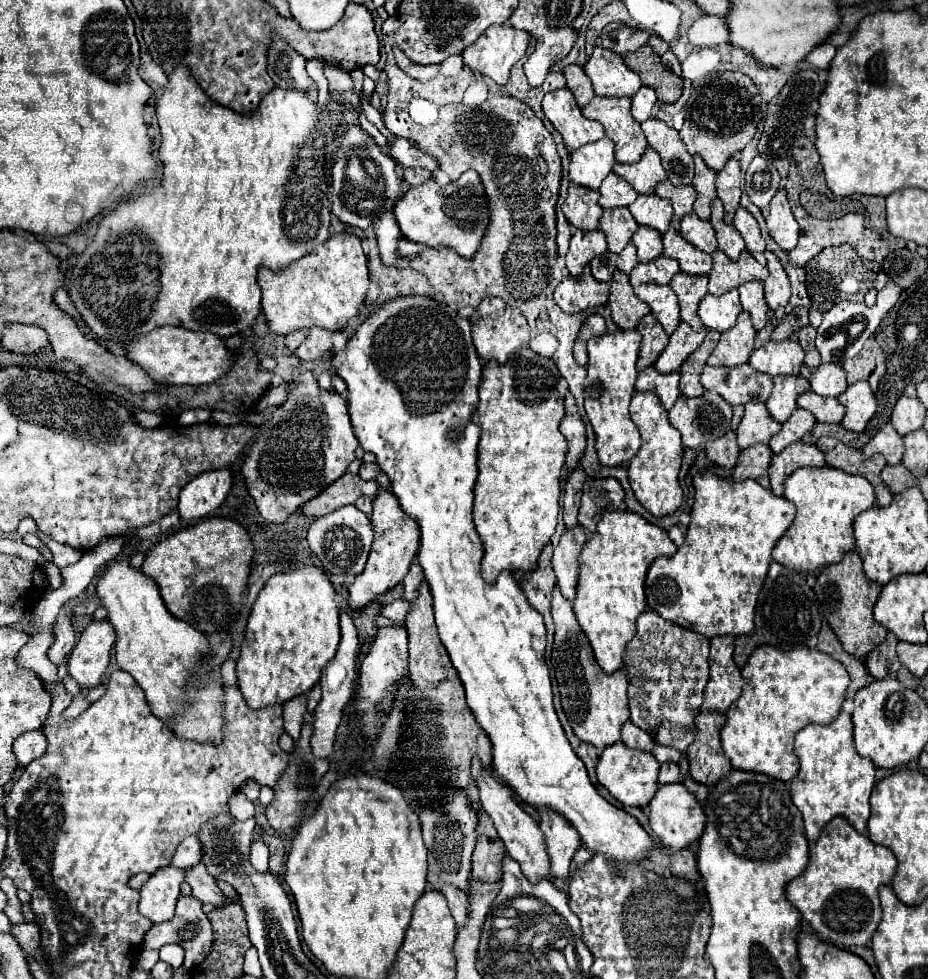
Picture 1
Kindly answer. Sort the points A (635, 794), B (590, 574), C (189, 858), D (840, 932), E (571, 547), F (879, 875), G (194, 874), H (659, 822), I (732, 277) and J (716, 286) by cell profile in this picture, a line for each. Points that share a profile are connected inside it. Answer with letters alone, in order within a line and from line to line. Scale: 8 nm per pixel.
A
B
C
D F
E
G
H
I J

